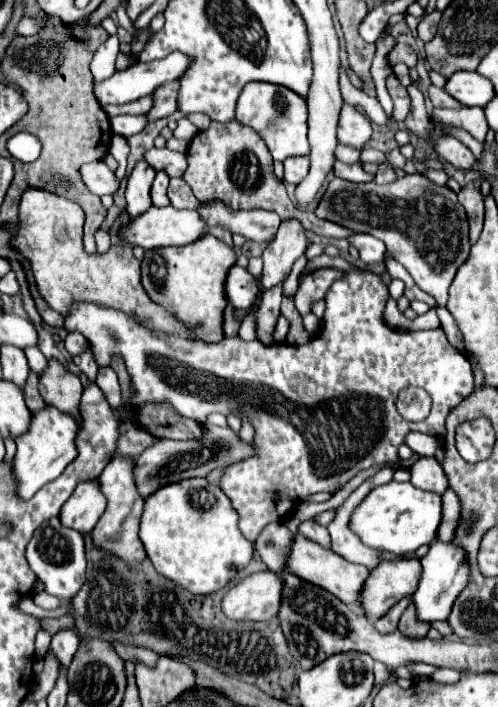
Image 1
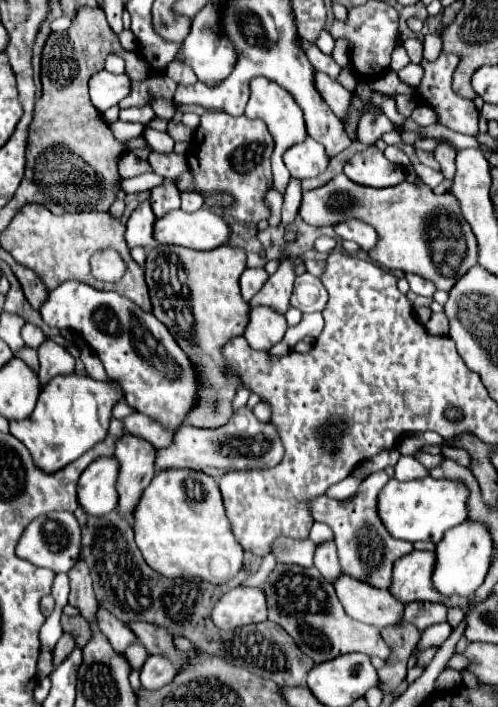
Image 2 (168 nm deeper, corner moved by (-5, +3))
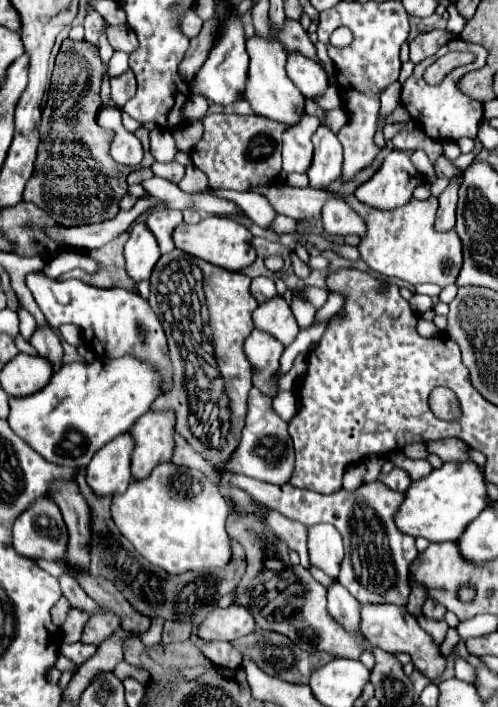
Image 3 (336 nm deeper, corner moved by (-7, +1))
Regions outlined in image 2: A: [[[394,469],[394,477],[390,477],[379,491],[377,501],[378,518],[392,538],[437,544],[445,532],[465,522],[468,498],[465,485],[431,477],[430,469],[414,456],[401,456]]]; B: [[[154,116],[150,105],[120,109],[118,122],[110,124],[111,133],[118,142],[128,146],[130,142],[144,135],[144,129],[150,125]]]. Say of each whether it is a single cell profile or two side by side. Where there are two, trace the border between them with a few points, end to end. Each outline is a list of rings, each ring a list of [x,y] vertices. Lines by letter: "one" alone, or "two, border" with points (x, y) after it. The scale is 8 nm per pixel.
A: two, border (429, 476), (410, 480), (400, 480), (393, 477)
B: two, border (118, 120), (138, 122), (144, 128)

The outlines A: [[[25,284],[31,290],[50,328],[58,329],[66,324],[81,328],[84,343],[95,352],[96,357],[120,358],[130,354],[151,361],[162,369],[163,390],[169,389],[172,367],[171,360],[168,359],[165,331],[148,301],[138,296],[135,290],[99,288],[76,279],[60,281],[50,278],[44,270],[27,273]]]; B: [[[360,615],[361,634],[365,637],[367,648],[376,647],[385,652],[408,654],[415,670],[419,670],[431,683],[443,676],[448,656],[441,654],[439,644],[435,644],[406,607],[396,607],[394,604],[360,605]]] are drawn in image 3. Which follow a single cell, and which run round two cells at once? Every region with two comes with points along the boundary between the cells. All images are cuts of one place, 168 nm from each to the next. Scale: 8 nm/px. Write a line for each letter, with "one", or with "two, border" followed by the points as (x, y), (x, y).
A: one
B: one

